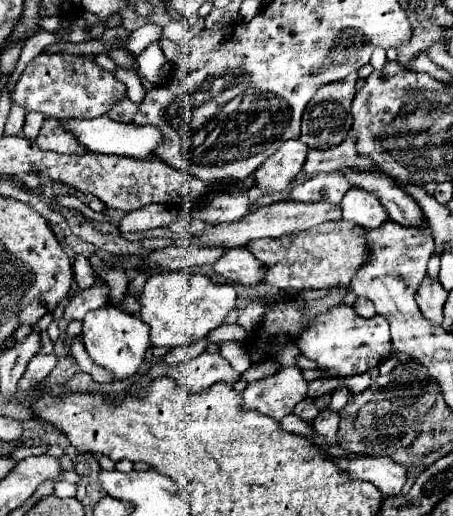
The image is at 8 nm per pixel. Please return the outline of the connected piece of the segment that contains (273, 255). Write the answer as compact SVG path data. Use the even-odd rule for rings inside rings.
M329 221L293 235L257 239L253 243L247 243L247 249L267 265L267 285L293 291L349 287L355 271L359 271L369 257L365 229L351 221Z

